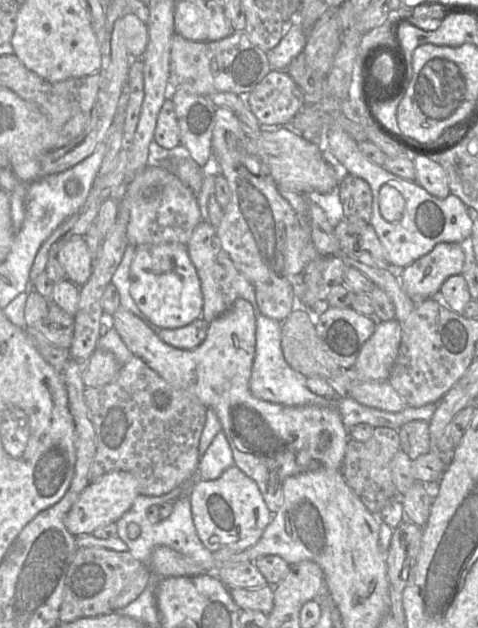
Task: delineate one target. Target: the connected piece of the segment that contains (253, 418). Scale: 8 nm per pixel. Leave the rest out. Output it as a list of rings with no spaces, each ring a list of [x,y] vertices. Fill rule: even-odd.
[[[238,298],[231,308],[208,324],[203,343],[194,350],[175,348],[165,343],[138,316],[120,306],[111,317],[113,328],[128,349],[156,371],[170,386],[195,395],[212,408],[222,424],[233,452],[234,464],[258,485],[268,509],[275,514],[283,504],[283,483],[293,475],[317,468],[342,469],[347,442],[350,439],[340,413],[334,406],[285,406],[256,398],[250,390],[250,377],[256,347],[256,318],[252,305]]]

